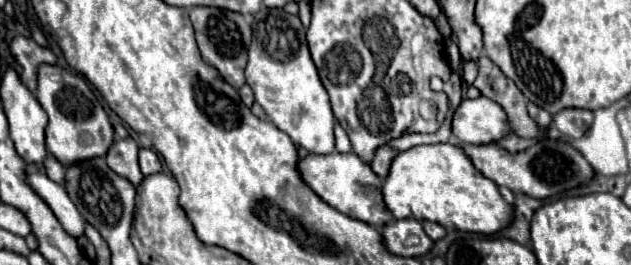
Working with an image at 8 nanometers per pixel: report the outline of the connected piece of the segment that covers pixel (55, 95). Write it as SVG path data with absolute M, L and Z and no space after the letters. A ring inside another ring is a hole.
M43 64L39 66L39 86L35 90L35 98L49 116L49 126L45 130L47 150L63 166L105 156L115 142L115 130L109 116L83 76L61 70L59 66Z

